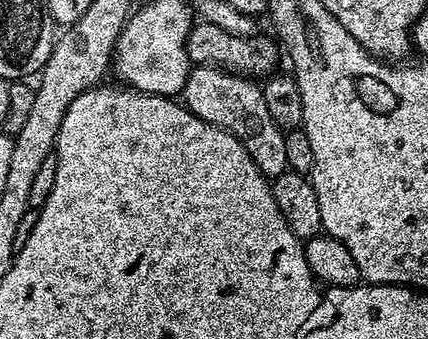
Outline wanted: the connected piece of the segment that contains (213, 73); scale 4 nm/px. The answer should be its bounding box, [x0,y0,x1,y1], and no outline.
[181,65,288,177]

